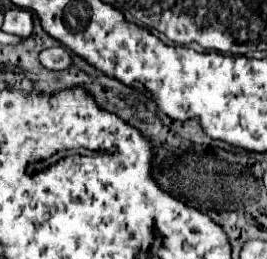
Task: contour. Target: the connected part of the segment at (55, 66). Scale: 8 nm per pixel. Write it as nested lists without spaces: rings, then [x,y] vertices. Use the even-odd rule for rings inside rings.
[[[54,46],[40,52],[40,62],[48,70],[66,70],[72,64],[72,54],[64,46]]]

